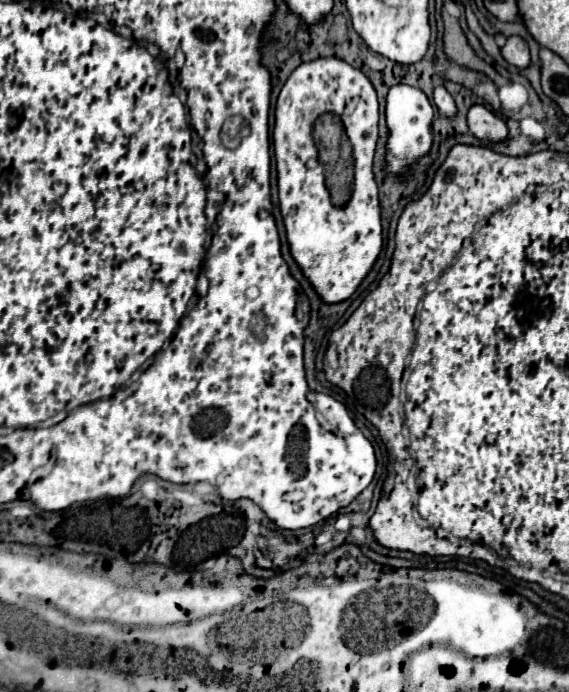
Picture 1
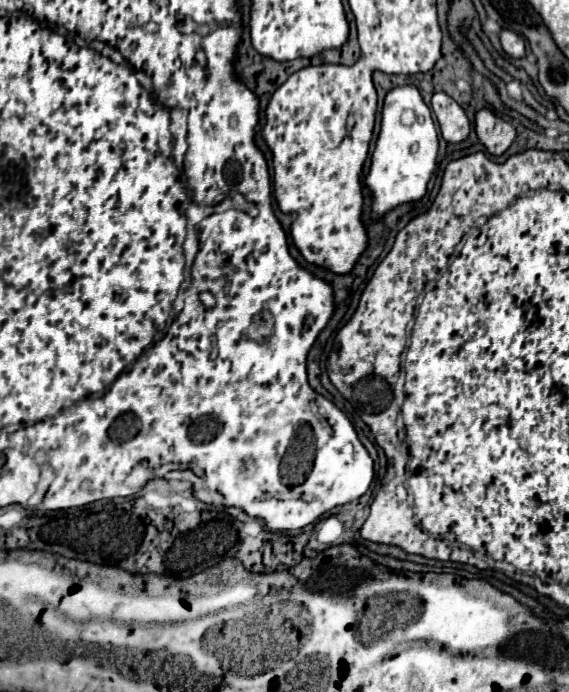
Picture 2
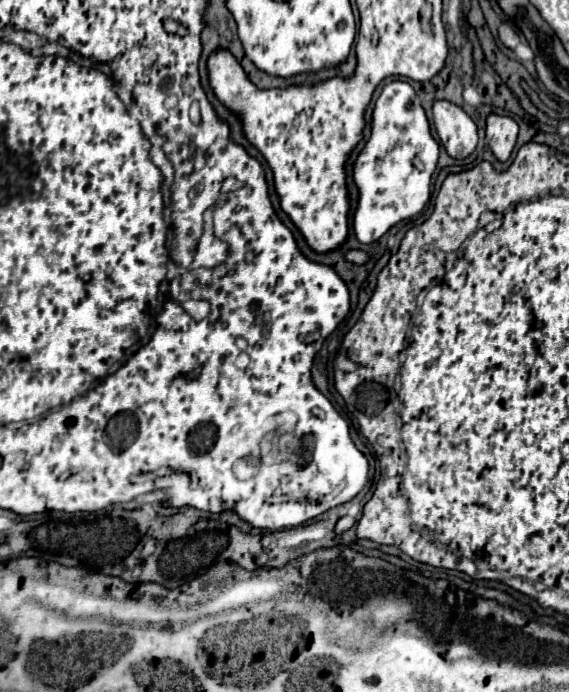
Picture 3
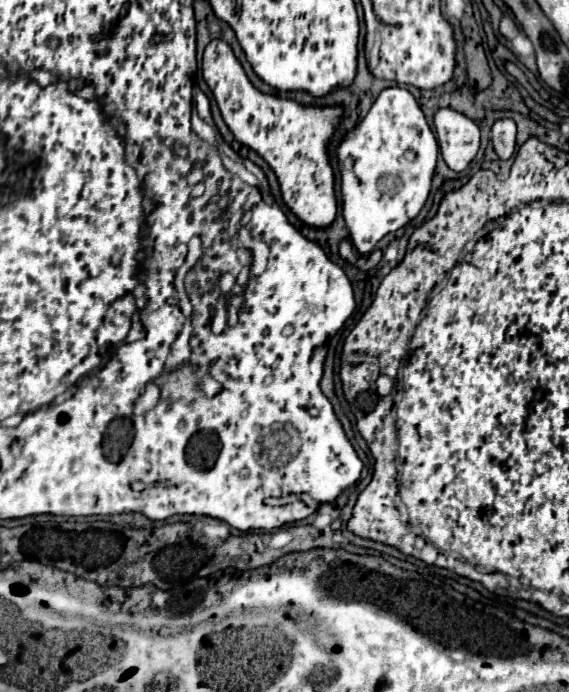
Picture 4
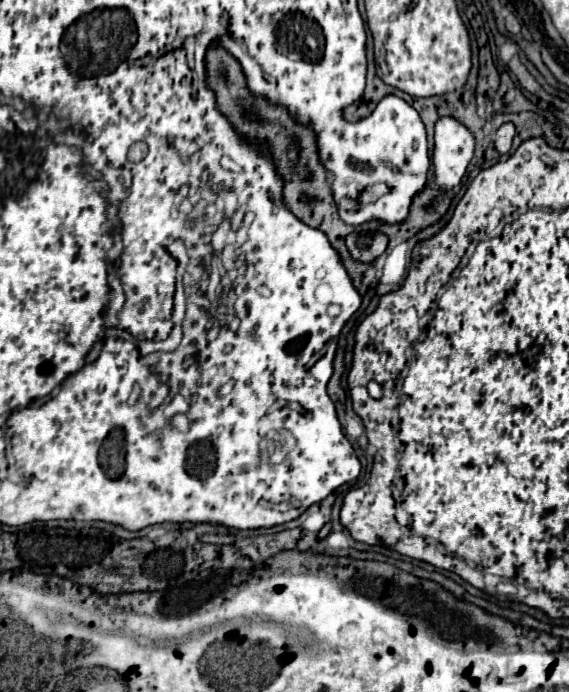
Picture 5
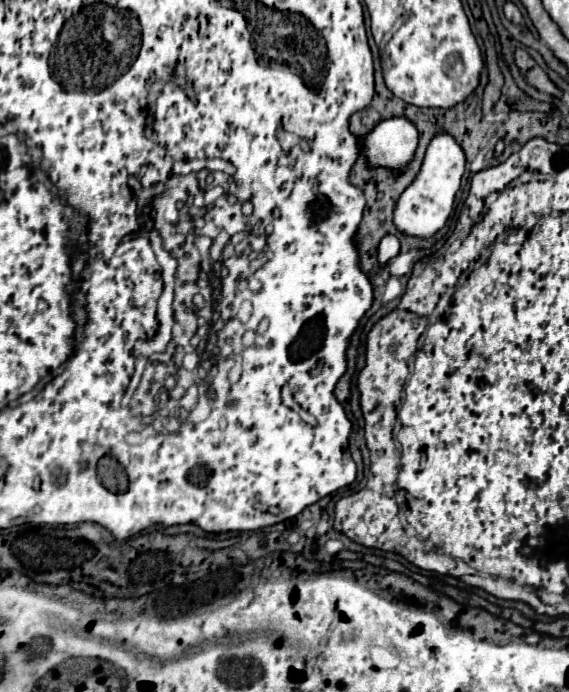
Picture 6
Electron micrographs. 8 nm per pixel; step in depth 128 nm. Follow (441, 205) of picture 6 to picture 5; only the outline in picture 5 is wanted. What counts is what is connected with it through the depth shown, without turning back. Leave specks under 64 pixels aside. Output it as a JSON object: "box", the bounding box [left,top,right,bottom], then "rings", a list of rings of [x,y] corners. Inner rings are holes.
{"box":[432,118,474,192],"rings":[[[440,118],[434,132],[432,168],[440,192],[460,184],[474,156],[474,136],[454,118]]]}

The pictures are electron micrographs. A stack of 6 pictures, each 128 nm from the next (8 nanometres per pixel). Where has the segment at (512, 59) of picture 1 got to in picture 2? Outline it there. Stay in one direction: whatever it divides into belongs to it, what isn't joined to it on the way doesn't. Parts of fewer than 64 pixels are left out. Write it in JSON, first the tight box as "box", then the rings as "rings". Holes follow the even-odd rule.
{"box":[500,30,524,58],"rings":[[[502,30],[500,32],[500,44],[504,48],[506,54],[510,54],[512,58],[522,58],[524,56],[524,38],[512,30]]]}

